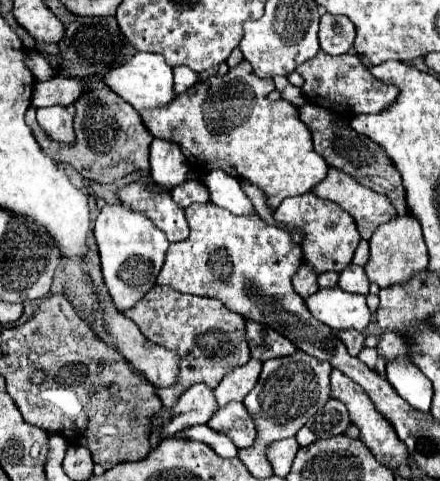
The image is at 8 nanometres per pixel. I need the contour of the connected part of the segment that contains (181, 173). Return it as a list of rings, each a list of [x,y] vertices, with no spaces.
[[[155,139],[151,143],[151,177],[157,185],[173,189],[187,181],[189,167],[185,167],[185,155],[171,141]]]

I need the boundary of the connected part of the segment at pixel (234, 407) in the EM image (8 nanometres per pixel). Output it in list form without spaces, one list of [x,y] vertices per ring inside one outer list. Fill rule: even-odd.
[[[229,403],[221,411],[217,411],[207,425],[219,433],[225,433],[239,449],[251,447],[257,437],[253,417],[247,413],[243,403]]]

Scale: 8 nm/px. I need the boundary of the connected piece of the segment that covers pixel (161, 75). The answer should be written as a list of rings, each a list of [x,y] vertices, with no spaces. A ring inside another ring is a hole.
[[[143,53],[143,57],[133,57],[129,63],[111,69],[103,77],[103,81],[117,95],[121,95],[127,103],[131,103],[137,111],[153,109],[153,107],[165,107],[175,97],[175,93],[173,93],[173,71],[161,55],[153,55],[153,53]]]

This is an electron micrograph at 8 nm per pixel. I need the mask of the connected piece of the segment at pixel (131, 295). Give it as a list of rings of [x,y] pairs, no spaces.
[[[105,205],[95,221],[95,239],[101,255],[103,279],[109,295],[119,311],[131,309],[155,285],[163,267],[169,241],[143,213],[135,213],[123,205]]]

